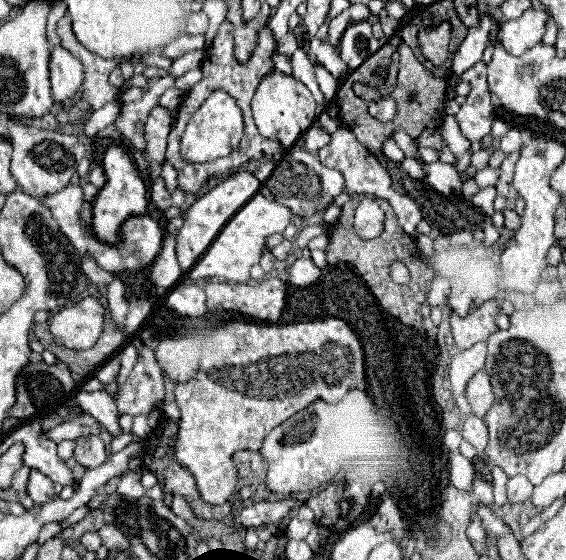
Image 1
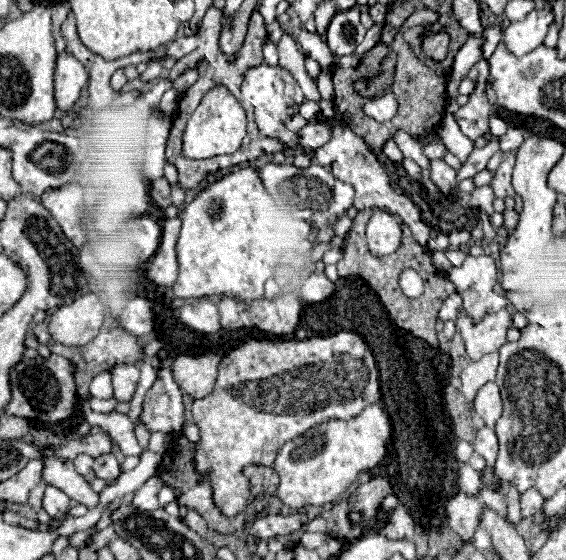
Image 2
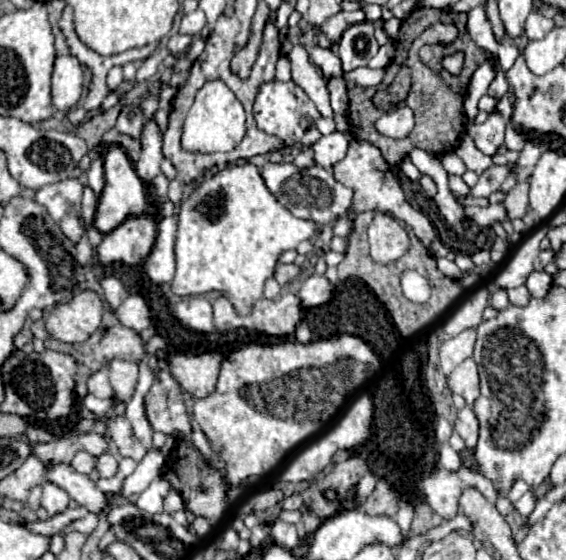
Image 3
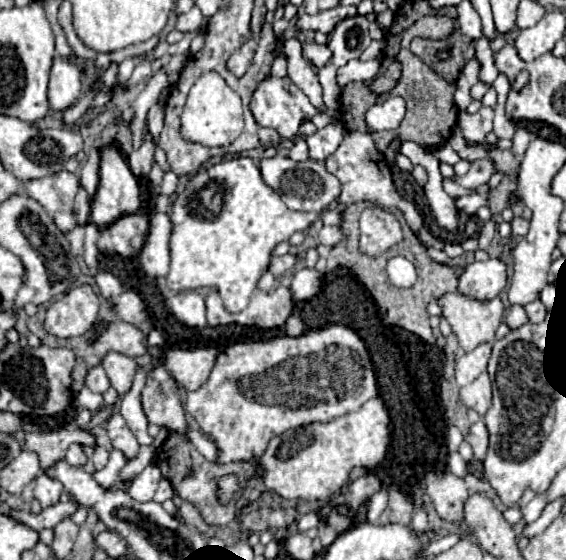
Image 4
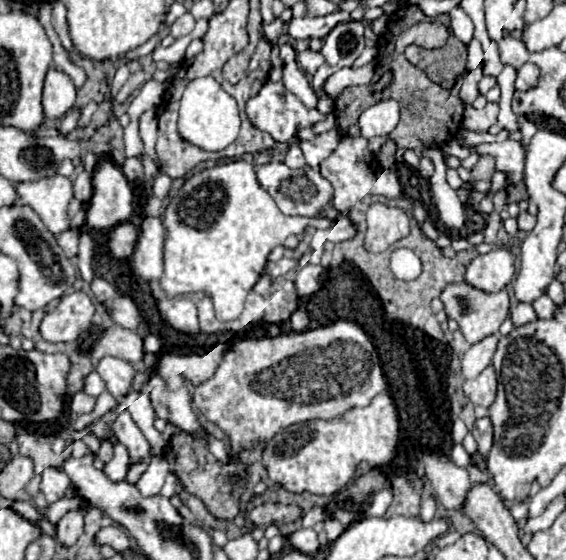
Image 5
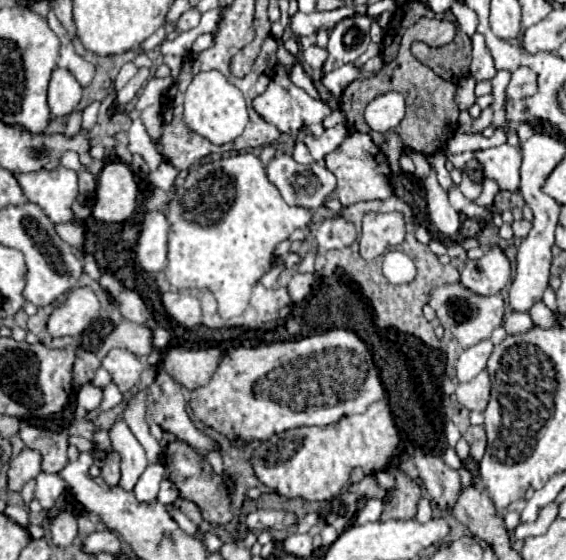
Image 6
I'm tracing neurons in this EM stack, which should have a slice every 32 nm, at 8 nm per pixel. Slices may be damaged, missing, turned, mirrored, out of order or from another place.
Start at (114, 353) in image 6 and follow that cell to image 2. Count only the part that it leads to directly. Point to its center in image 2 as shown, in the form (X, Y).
(125, 378)

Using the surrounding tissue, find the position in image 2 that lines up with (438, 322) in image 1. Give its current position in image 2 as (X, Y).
(450, 334)

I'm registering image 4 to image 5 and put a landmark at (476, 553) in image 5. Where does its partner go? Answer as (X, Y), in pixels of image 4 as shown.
(470, 559)

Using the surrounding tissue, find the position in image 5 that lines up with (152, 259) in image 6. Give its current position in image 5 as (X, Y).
(146, 265)

